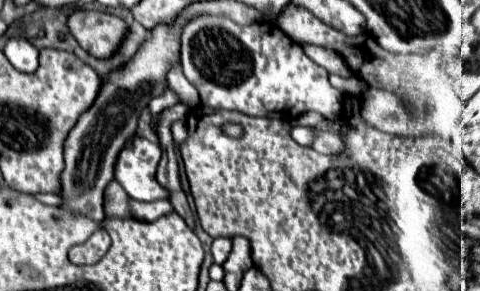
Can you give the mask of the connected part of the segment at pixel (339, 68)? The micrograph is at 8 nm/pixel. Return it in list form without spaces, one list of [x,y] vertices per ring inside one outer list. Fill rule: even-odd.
[[[303,45],[305,53],[321,67],[325,67],[329,73],[337,73],[341,77],[345,77],[345,63],[339,63],[339,53],[327,51],[325,47],[311,47],[311,45]]]

